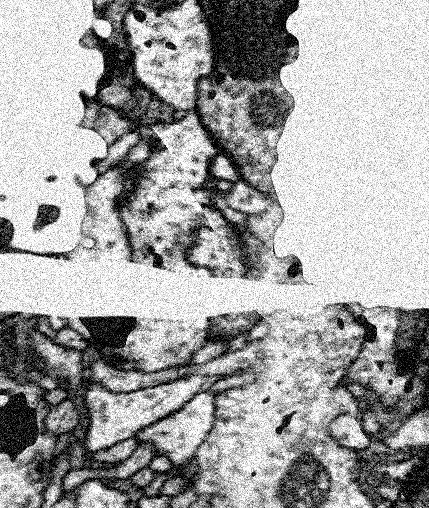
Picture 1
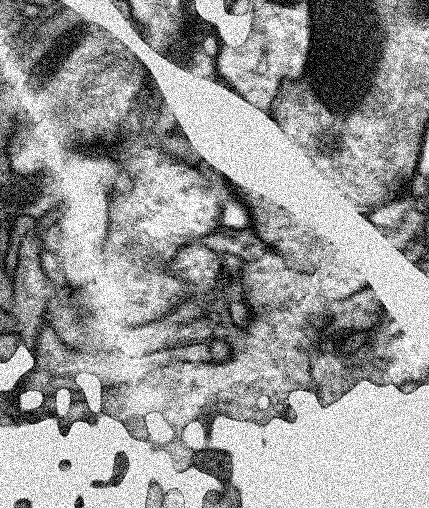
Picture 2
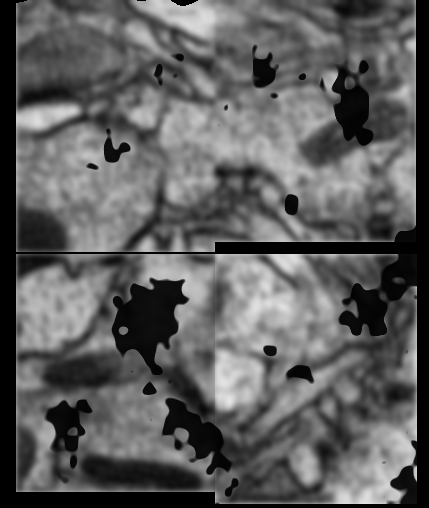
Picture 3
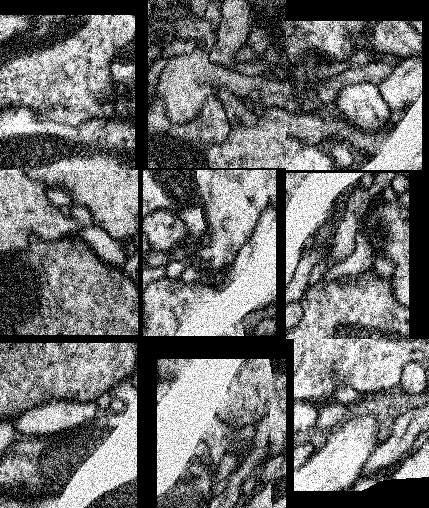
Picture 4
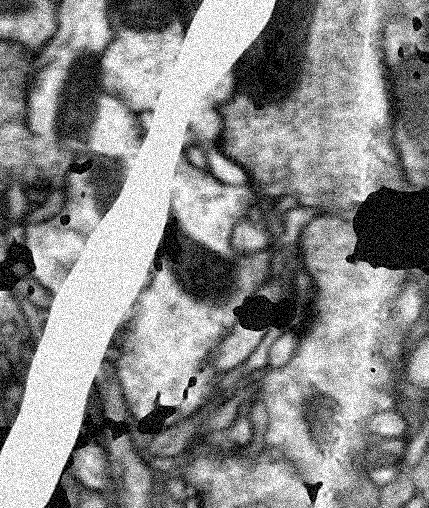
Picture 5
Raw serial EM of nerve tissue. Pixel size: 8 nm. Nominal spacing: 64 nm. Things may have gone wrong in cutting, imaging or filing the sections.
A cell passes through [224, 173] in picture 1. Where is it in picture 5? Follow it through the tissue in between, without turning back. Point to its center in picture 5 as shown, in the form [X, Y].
[221, 168]

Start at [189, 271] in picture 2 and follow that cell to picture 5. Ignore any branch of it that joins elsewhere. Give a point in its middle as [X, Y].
[248, 236]

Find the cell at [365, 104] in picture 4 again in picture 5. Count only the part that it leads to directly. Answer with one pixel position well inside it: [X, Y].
[89, 464]

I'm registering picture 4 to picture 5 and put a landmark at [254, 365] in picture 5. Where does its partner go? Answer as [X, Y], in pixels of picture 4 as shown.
[299, 287]

